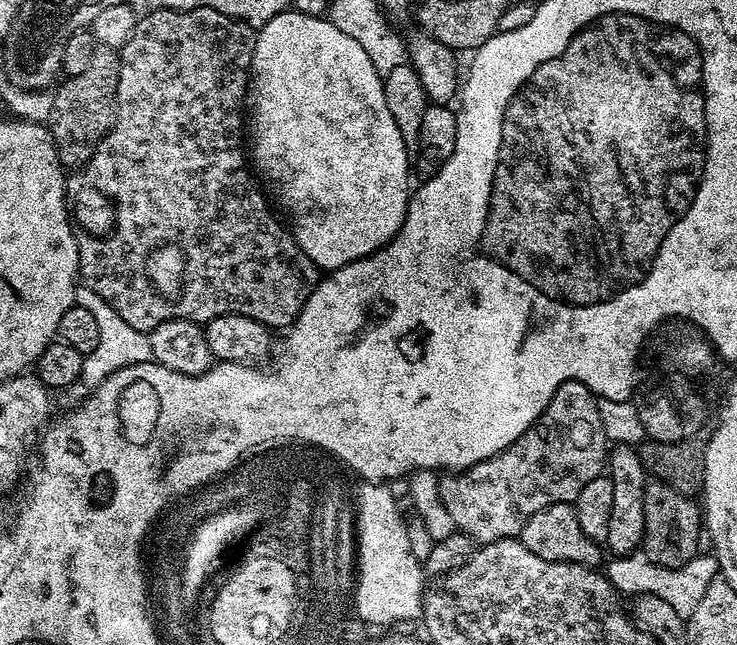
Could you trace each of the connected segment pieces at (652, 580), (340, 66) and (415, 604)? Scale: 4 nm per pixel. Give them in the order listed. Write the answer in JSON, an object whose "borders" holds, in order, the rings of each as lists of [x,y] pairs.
{"borders":[[[[637,550],[628,556],[613,557],[608,568],[606,567],[606,575],[616,590],[623,595],[658,597],[673,607],[680,617],[687,620],[698,608],[699,602],[702,602],[710,582],[717,579],[720,574],[715,555],[707,555],[698,554],[682,565],[666,568],[654,563],[642,550]]],[[[285,10],[276,17],[270,18],[256,32],[256,45],[252,51],[252,67],[250,69],[250,107],[246,112],[246,132],[252,135],[250,140],[250,156],[260,167],[260,172],[268,180],[276,183],[276,192],[280,195],[280,204],[288,215],[287,227],[296,239],[296,244],[316,263],[317,269],[331,270],[341,268],[350,262],[369,256],[388,243],[400,224],[404,221],[404,213],[408,211],[410,187],[408,188],[408,172],[410,176],[410,150],[402,142],[402,134],[398,126],[394,126],[394,118],[390,118],[390,109],[386,106],[384,81],[382,73],[370,62],[370,54],[358,46],[348,34],[344,34],[338,26],[324,16],[307,16],[295,10]]],[[[364,482],[360,493],[354,496],[354,532],[358,537],[358,579],[355,581],[354,612],[368,624],[396,624],[399,620],[421,619],[424,611],[426,573],[421,561],[414,558],[410,550],[408,524],[400,517],[400,508],[392,497],[391,487],[380,482]]]]}

